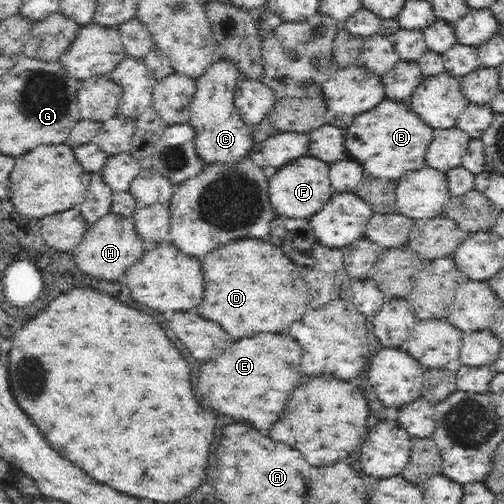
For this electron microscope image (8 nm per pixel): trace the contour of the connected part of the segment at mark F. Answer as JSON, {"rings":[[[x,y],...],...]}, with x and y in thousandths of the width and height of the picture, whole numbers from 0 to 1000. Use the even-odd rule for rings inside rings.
{"rings":[[[603,310],[556,331],[532,357],[534,399],[552,429],[615,437],[657,391],[653,327],[627,312]]]}

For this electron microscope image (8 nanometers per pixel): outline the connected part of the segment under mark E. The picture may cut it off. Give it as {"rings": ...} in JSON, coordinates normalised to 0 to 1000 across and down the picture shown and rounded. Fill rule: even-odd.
{"rings":[[[508,663],[500,671],[480,671],[444,694],[437,706],[421,710],[397,730],[397,758],[393,770],[409,802],[440,821],[452,821],[464,837],[496,837],[520,865],[532,861],[540,841],[560,825],[579,774],[591,766],[595,750],[595,718],[599,718],[599,690],[575,663]]]}

